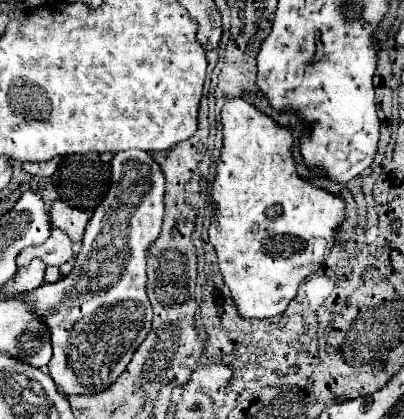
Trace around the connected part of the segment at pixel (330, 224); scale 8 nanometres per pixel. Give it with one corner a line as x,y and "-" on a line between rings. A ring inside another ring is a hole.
245,99
227,101
221,111
221,123
223,151
211,187
217,223
209,227
209,241
217,251
223,279
231,289
239,315
245,319
269,319
283,313
295,299
301,281
325,265
345,223
345,201
337,193
325,191
295,173
291,125
279,125

